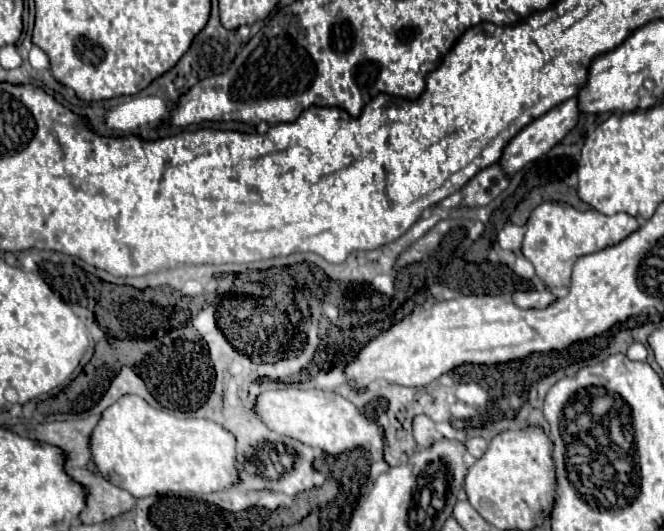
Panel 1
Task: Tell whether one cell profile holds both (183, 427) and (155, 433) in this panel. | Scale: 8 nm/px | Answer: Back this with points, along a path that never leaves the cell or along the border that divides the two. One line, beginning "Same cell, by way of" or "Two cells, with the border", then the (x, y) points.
Same cell, by way of (168, 423)

